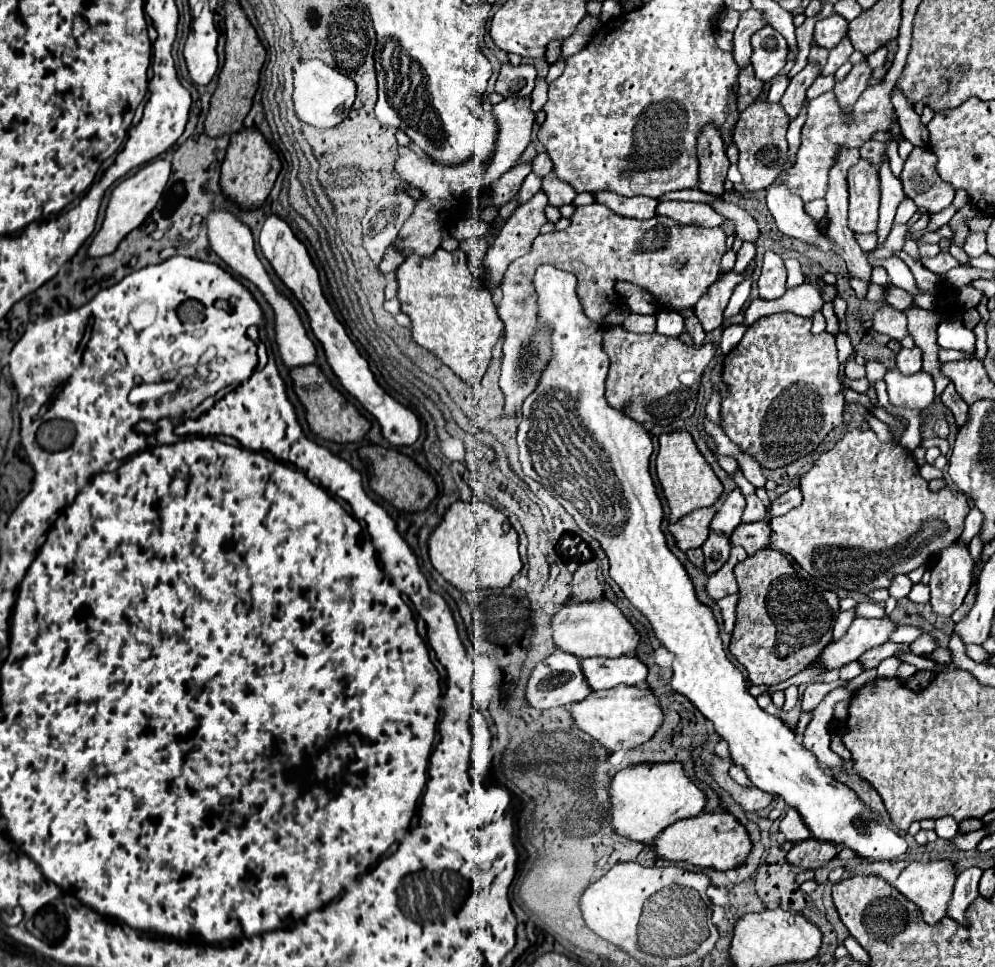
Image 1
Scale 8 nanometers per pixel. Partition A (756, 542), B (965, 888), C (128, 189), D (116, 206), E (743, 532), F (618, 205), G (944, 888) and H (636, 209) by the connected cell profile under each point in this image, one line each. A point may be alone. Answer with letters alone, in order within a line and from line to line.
A E
B
C D
F H
G

